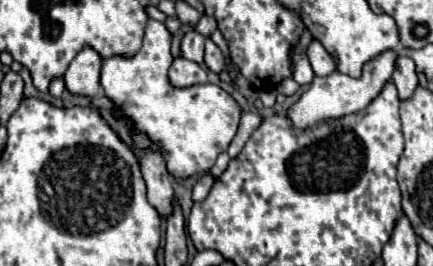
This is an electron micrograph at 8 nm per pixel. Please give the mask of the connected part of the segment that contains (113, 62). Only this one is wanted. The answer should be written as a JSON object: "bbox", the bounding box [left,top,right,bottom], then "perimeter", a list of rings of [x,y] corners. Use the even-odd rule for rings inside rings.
{"bbox":[101,19,243,179],"perimeter":[[[147,19],[145,23],[145,35],[143,35],[143,45],[135,55],[113,55],[103,61],[101,69],[101,85],[105,89],[105,95],[111,97],[117,105],[117,111],[133,121],[133,127],[143,131],[151,141],[153,149],[159,147],[161,155],[167,161],[167,169],[175,179],[187,179],[191,175],[201,175],[207,173],[213,165],[219,153],[227,151],[231,139],[235,137],[239,129],[239,121],[243,115],[241,105],[219,85],[203,83],[203,85],[193,85],[185,89],[177,89],[169,83],[167,71],[169,71],[169,55],[171,55],[171,33],[167,31],[165,23]]]}

